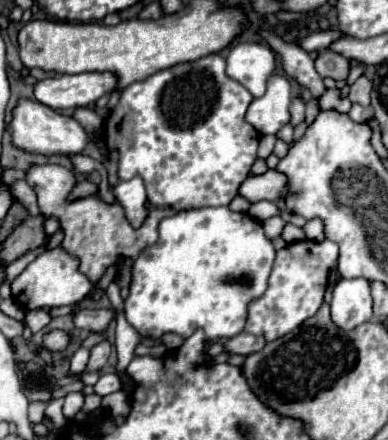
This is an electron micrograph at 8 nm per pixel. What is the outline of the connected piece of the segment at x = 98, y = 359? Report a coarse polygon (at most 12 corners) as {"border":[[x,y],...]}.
{"border":[[106,340],[90,350],[86,372],[104,368],[110,356],[110,344]]}

